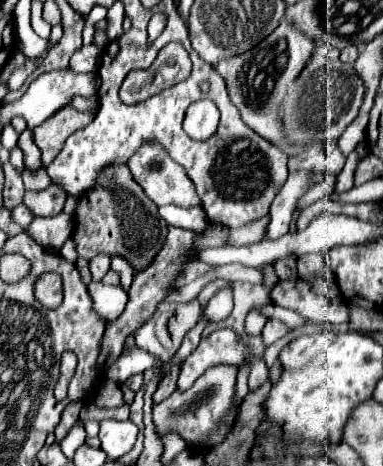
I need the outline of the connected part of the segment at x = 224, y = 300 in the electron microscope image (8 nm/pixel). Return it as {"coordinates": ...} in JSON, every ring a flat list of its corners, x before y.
{"coordinates":[[221,289,205,307,205,321,209,323,219,323,223,321,233,309,233,297,231,297,231,289]]}

